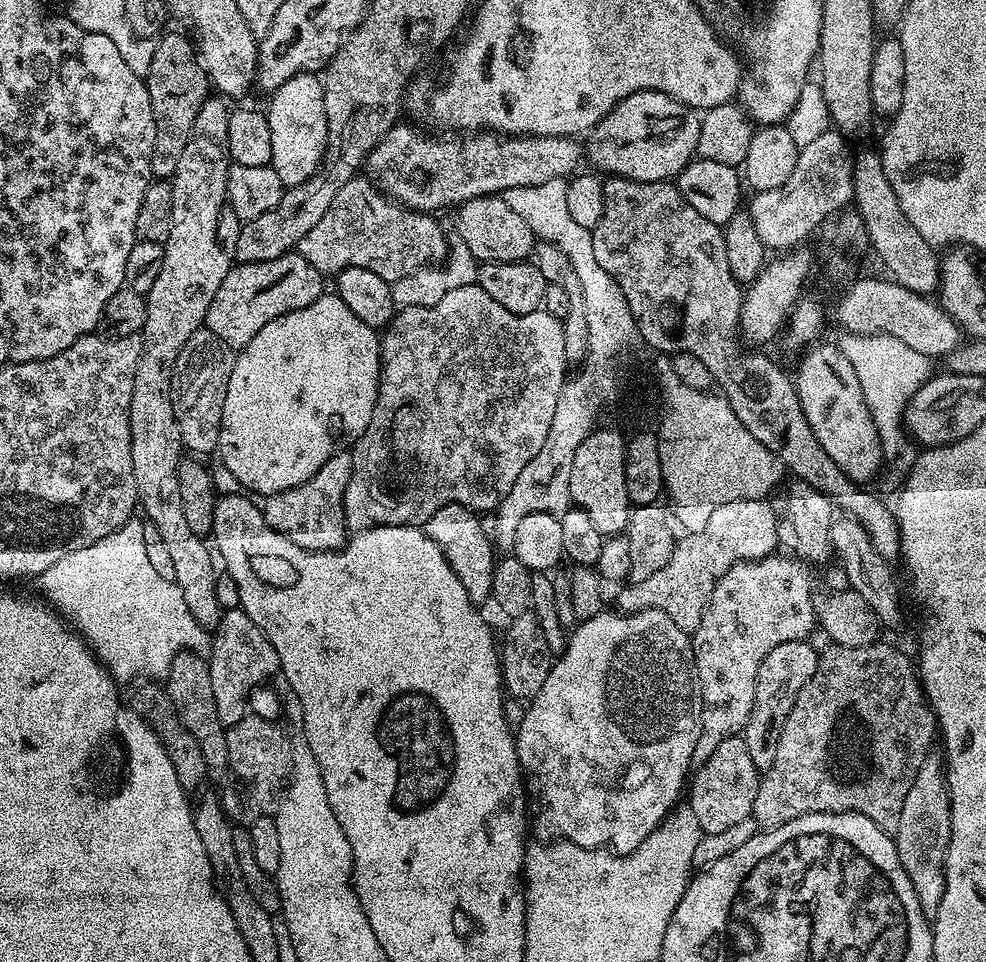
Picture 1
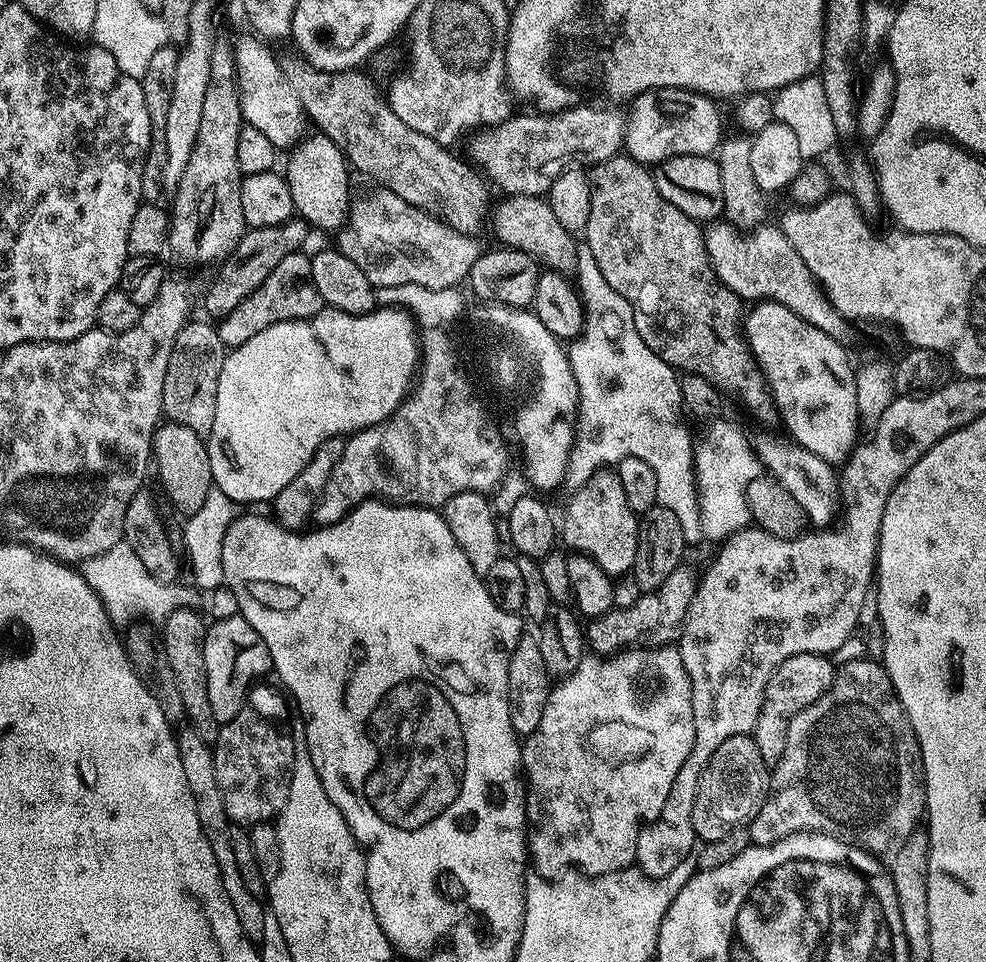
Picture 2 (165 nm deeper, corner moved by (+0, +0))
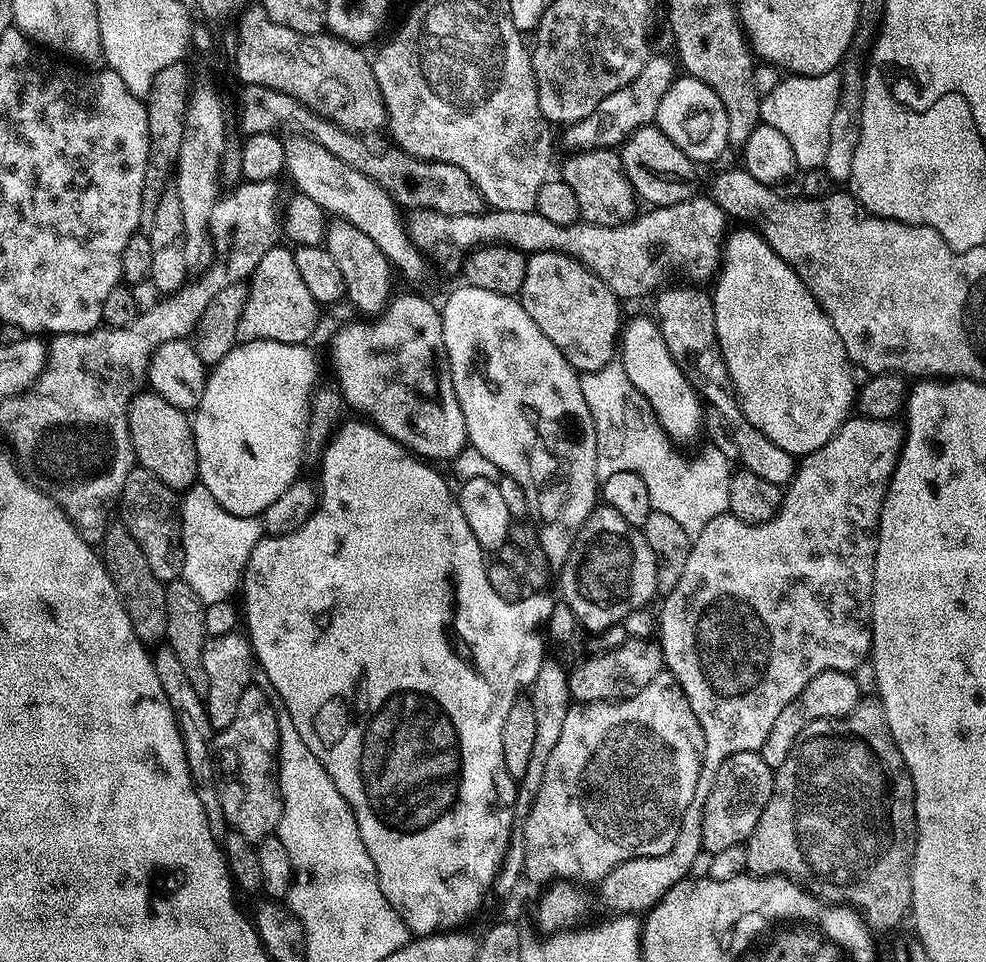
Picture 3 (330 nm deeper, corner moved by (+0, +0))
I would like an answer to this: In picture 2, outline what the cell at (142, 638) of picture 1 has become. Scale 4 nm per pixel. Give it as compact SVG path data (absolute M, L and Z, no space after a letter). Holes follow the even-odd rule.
M123 542L110 546L106 554L98 554L85 560L82 575L85 582L99 594L100 601L113 622L128 622L133 618L147 618L152 622L160 622L174 610L199 605L201 596L195 587L187 583L163 584L158 582L158 578L150 578L146 566L142 566L138 559L138 554L134 554L134 550L130 550L130 546Z

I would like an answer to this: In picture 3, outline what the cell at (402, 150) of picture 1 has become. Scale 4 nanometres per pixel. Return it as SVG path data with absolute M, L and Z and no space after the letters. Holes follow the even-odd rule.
M649 55L642 74L638 74L634 82L610 94L610 98L606 98L606 102L601 102L598 110L594 110L594 114L586 114L586 118L567 125L563 129L565 146L572 148L568 150L619 149L624 141L629 140L639 128L645 128L647 124L655 121L658 114L658 102L662 102L662 94L670 90L673 79L674 71L672 72L671 62L664 56Z

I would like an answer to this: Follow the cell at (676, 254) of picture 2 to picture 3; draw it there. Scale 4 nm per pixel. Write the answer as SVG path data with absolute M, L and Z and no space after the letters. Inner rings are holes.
M589 148L577 151L564 164L562 179L578 200L579 219L586 224L618 226L637 215L638 197L620 166L619 151L611 148Z

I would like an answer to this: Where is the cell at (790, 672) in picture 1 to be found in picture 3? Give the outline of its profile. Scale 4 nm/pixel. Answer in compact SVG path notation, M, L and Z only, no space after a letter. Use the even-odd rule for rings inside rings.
M826 670L810 678L810 682L806 682L806 690L802 690L802 694L798 694L798 698L794 698L794 702L790 702L782 710L782 714L778 714L778 718L774 718L774 726L770 726L770 734L766 734L766 742L762 742L759 750L760 757L766 762L766 766L774 770L780 768L782 762L786 762L786 754L790 754L798 734L810 722L827 716L844 716L852 710L862 698L860 684L855 680L856 678L851 672L834 670Z

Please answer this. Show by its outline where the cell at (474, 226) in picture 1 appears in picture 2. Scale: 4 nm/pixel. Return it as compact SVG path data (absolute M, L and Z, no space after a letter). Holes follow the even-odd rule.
M295 55L283 57L282 63L290 86L298 93L298 102L302 102L305 117L311 123L313 120L323 136L342 150L355 171L357 168L365 172L369 181L394 190L398 198L406 198L410 206L418 206L444 220L454 230L479 233L480 226L486 222L484 206L488 202L489 188L481 173L480 177L462 157L455 156L451 147L406 126L406 122L394 114L385 93L376 89L375 82L364 70L327 72L318 70L303 55Z

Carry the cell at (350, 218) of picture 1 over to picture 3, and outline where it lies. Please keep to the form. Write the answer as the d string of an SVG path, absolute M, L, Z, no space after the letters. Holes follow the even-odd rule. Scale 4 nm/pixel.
M697 194L686 202L644 211L627 224L602 226L583 222L559 225L535 210L485 210L479 216L447 216L418 208L407 213L406 229L413 246L444 272L459 273L464 267L464 257L481 246L516 248L525 254L561 252L598 274L624 302L675 281L672 280L675 276L681 276L684 279L681 281L689 285L704 286L719 273L726 241L724 227L730 220L711 198Z

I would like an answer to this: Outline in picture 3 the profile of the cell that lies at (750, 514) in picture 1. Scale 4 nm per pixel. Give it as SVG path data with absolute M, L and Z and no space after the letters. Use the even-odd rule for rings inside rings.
M629 638L617 648L600 650L597 653L597 656L585 655L581 659L585 659L581 664L571 665L568 685L573 701L593 704L598 700L625 700L638 694L638 690L650 686L650 682L654 682L654 678L666 668L664 651L660 649L659 643L648 638L644 640Z

